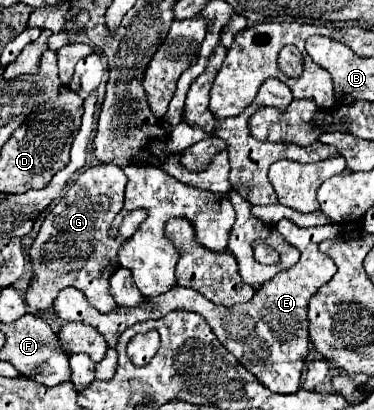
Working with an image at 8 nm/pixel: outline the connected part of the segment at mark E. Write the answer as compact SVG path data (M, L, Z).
M280 220L276 224L278 232L290 242L294 248L300 250L300 262L294 264L290 270L284 270L282 274L274 276L272 280L264 282L254 298L246 304L234 304L230 308L226 306L216 306L210 304L202 294L190 288L182 286L172 286L166 294L154 296L154 298L144 298L138 306L134 308L118 308L108 314L102 314L94 310L84 294L74 288L64 288L54 300L54 312L60 320L64 322L82 322L94 326L108 342L108 346L114 346L118 340L118 334L136 322L142 320L158 320L166 316L172 310L194 310L204 316L204 320L210 324L212 332L216 338L226 346L236 360L250 370L260 384L268 386L268 390L276 394L292 394L300 388L300 378L302 370L306 366L306 356L308 356L308 300L310 296L336 274L336 264L330 260L326 254L318 250L320 242L334 238L336 234L342 232L340 224L326 224L326 226L314 226L314 228L300 228L292 220Z

